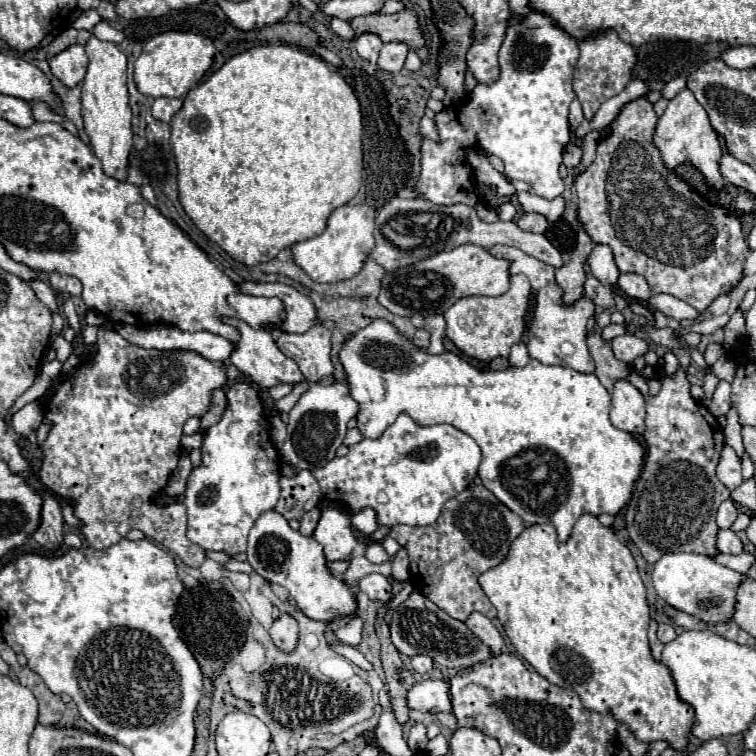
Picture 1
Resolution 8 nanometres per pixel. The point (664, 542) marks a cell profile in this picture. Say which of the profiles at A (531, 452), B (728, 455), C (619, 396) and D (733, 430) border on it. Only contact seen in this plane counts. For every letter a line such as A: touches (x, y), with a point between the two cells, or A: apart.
A: touches (636, 480)
B: touches (716, 474)
C: touches (645, 416)
D: touches (723, 435)

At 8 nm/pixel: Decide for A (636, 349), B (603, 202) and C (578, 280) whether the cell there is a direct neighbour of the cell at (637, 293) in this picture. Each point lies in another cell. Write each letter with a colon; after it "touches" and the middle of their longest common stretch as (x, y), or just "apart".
A: apart
B: touches (641, 276)
C: apart

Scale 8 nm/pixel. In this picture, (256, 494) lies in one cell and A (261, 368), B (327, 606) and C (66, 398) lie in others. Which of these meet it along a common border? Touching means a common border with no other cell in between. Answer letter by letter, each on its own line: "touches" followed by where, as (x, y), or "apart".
A: touches (248, 375)
B: touches (253, 525)
C: touches (186, 528)

